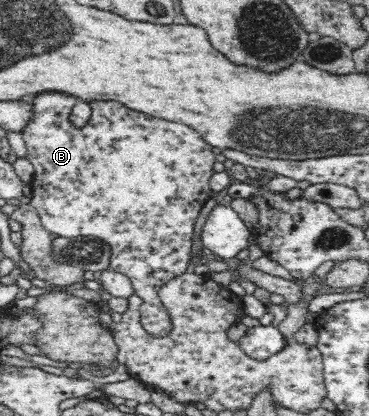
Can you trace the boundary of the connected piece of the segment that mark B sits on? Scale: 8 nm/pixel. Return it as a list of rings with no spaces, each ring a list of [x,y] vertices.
[[[58,92],[36,94],[34,100],[32,100],[30,120],[28,120],[28,124],[24,126],[24,130],[21,132],[24,144],[26,145],[26,158],[32,163],[35,170],[31,182],[32,197],[29,198],[29,203],[36,208],[36,212],[47,232],[63,238],[94,236],[110,245],[113,252],[111,269],[126,275],[132,281],[135,294],[142,299],[142,304],[140,304],[140,325],[153,337],[157,339],[164,338],[170,334],[173,329],[173,324],[171,323],[167,308],[162,304],[159,297],[156,297],[156,292],[158,292],[158,288],[162,286],[162,283],[170,278],[174,278],[176,274],[182,274],[188,270],[188,260],[190,260],[193,245],[194,224],[196,224],[196,218],[198,218],[204,202],[213,193],[208,183],[210,176],[213,174],[212,166],[214,166],[215,155],[212,152],[213,146],[208,146],[200,138],[198,132],[194,132],[192,128],[188,128],[184,124],[170,126],[172,122],[166,122],[166,120],[156,120],[156,118],[154,120],[148,120],[148,118],[144,118],[144,114],[140,114],[136,110],[130,110],[124,104],[114,102],[114,100],[110,100],[110,102],[108,100],[88,102],[91,109],[90,118],[88,118],[88,122],[84,122],[84,126],[76,126],[70,119],[70,113],[72,112],[72,108],[76,106],[76,102],[78,102],[76,96],[62,94],[62,92],[60,94]]]

